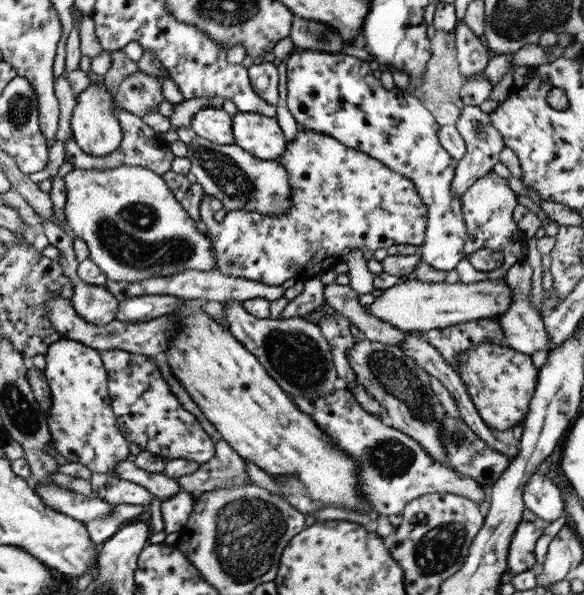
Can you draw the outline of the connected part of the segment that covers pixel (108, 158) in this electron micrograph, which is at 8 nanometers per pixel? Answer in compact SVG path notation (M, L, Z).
M119 108L115 114L122 138L110 154L104 155L105 169L139 166L155 172L155 175L169 171L174 156L163 135L153 131L139 116L128 111Z

